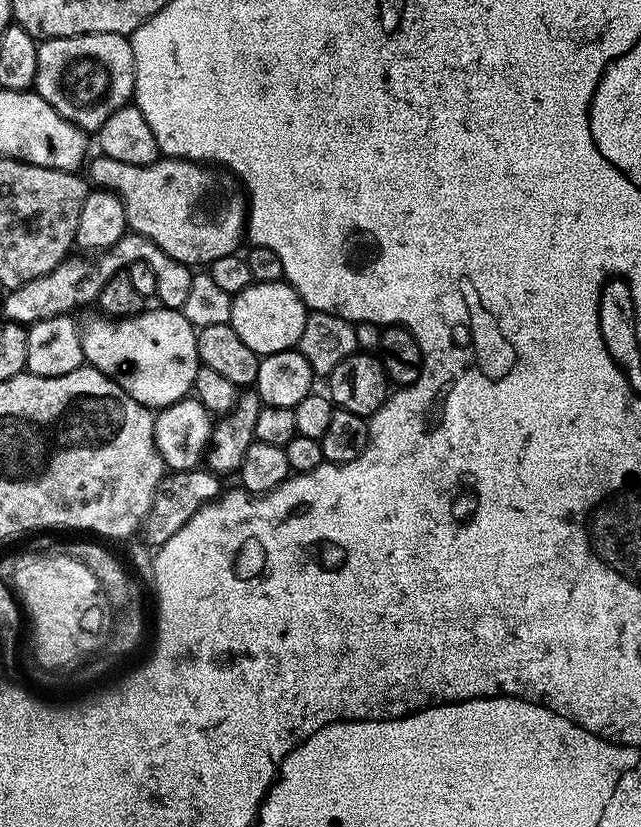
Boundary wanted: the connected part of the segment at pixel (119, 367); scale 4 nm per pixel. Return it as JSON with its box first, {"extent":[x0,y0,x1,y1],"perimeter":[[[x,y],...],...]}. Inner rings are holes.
{"extent":[80,306,201,410],"perimeter":[[[163,306],[155,307],[149,312],[141,310],[134,316],[92,320],[85,328],[83,325],[80,332],[80,348],[84,351],[85,361],[109,376],[119,388],[130,394],[130,398],[149,410],[159,410],[185,399],[193,391],[196,369],[201,367],[200,360],[196,357],[197,329],[184,317],[182,311]]]}

